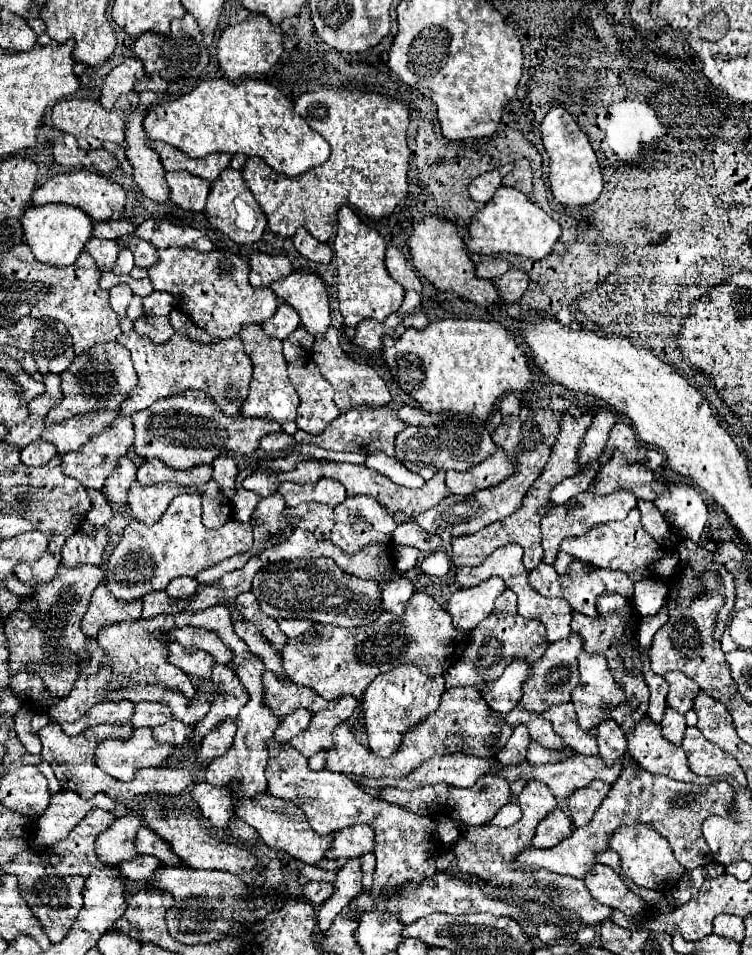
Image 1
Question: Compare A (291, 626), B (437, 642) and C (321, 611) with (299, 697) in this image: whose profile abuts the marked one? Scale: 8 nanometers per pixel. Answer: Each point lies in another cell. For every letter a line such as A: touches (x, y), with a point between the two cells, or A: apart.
A: apart
B: touches (311, 688)
C: apart

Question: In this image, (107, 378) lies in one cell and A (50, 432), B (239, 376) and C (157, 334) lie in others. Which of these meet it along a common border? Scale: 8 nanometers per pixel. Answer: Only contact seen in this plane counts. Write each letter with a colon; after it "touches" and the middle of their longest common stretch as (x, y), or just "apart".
A: touches (81, 413)
B: touches (134, 371)
C: apart

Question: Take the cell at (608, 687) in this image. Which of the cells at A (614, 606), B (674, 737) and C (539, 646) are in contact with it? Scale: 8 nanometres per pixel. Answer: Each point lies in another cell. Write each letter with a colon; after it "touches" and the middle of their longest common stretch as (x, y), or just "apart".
A: touches (595, 653)
B: apart
C: apart

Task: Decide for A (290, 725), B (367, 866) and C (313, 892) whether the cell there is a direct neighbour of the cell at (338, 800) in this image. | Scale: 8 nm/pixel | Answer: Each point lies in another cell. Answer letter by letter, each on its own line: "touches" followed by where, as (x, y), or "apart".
A: touches (280, 743)
B: touches (374, 871)
C: apart

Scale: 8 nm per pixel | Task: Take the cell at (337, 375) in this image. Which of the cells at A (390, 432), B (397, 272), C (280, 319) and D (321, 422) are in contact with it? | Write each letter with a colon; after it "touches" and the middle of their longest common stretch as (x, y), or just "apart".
A: touches (364, 405)
B: apart
C: apart
D: touches (326, 381)

